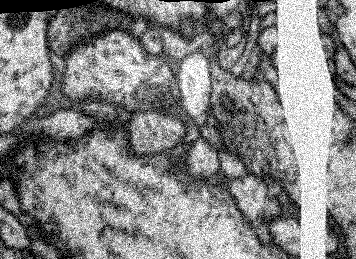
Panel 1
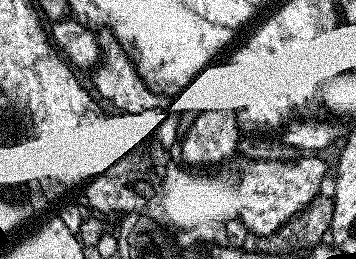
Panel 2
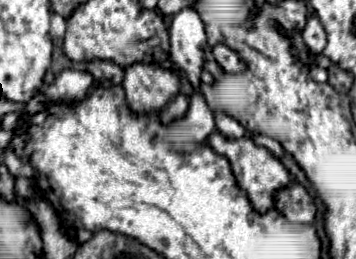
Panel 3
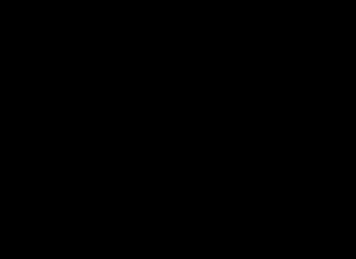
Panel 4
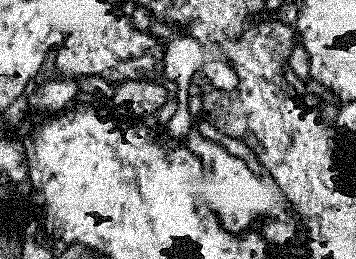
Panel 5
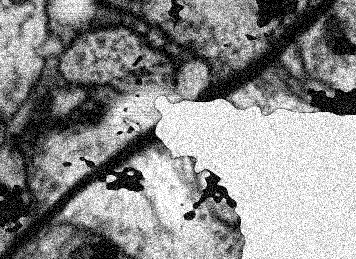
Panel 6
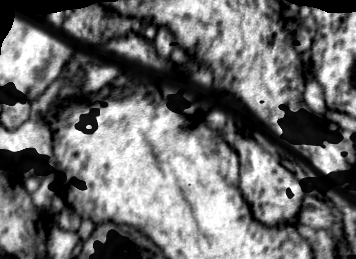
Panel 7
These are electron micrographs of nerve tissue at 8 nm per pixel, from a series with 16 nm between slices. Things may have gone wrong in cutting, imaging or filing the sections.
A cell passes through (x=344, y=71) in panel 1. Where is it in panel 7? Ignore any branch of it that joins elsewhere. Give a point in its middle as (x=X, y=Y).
(x=314, y=95)

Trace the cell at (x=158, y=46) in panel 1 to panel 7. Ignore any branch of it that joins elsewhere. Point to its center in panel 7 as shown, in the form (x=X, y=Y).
(x=164, y=42)

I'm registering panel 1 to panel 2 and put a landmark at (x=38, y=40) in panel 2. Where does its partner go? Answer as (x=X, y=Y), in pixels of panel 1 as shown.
(x=355, y=239)

